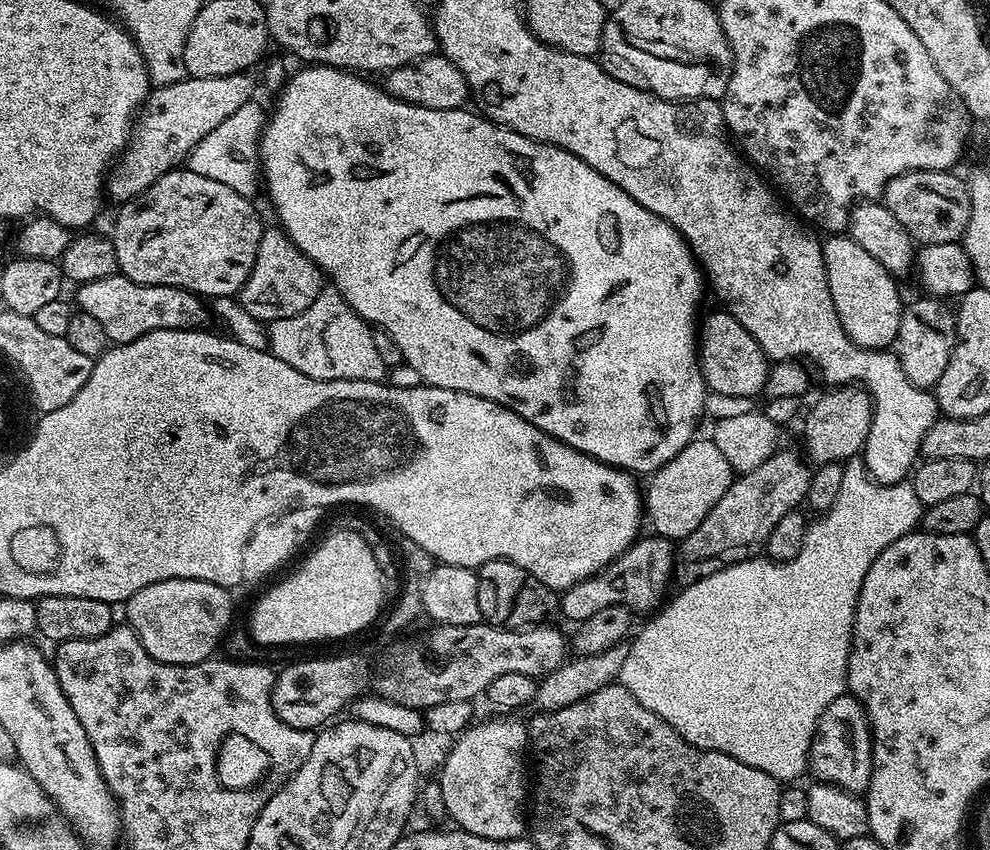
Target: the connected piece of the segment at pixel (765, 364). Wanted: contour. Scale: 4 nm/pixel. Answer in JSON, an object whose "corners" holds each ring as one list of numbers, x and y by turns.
{"corners":[[717,310,717,312,710,313,705,320,703,317,698,328,698,355,700,357,700,372,704,375,704,383,708,392,751,397,763,393,770,369,770,361,758,346,758,342,754,342,750,330,746,330,746,326,742,326,742,322,735,320,729,312]]}

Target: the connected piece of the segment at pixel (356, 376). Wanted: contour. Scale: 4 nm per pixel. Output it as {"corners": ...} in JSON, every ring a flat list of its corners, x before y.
{"corners":[[324,286,314,302,292,318,278,318,267,325,268,349,272,355,277,356,286,366,294,366,306,378,318,378,319,380,365,380,374,382,383,381,386,369,381,357,374,346,375,331,373,325,367,324,358,313,353,310,342,298,342,294,335,286]]}

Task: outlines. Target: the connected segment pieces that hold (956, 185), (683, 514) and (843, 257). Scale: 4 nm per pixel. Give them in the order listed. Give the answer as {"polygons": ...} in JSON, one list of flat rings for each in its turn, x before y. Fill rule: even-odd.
{"polygons":[[[918,170,894,178,882,193,882,203,902,222,913,241,925,244,957,242,963,237,970,222,972,203,968,197,968,185,956,177,955,171]],[[694,438,670,462,654,472,649,477,648,488,646,484,644,490,644,512,647,521,648,518,650,520,653,533,673,542,684,540,694,532,699,523,702,522,702,518,706,518,706,514,714,508,715,503,722,498,734,479,734,470,723,457,722,450,718,449,717,444,710,438,700,439]],[[850,234,829,235,822,244,822,262,826,266,826,282,830,286,830,298,834,298,834,310,838,310,842,330,846,330,860,348,891,349,896,343,904,304,896,289,897,281,888,273,886,266,862,250]]]}

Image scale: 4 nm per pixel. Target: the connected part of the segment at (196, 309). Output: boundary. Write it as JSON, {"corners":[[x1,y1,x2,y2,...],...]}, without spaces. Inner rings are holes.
{"corners":[[122,275,98,278,75,289,79,311,98,318,106,338,113,345,134,342,142,334,154,330,178,330,179,328,203,329,210,319,210,308,194,292,187,292,174,286,139,284],[206,304,206,305,204,305]]}

